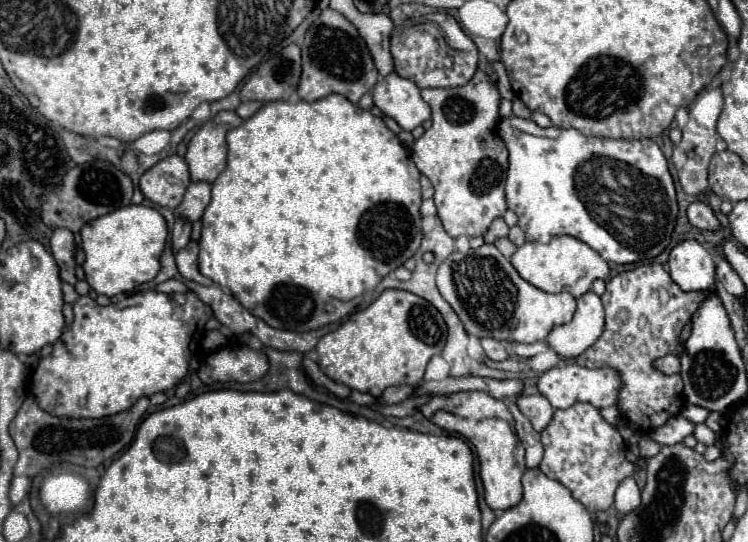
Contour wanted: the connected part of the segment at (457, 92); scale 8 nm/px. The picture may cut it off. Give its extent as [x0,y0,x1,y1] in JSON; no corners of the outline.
[412,69,508,237]

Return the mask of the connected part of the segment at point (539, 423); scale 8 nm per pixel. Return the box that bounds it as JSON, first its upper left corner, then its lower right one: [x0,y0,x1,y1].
[516,393,554,431]

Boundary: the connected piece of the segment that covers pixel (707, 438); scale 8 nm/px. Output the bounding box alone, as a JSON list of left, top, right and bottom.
[692,423,716,445]

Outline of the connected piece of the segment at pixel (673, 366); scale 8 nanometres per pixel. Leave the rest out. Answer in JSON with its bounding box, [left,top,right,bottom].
[654,353,680,375]

